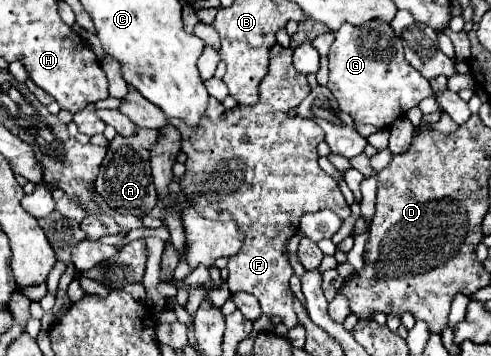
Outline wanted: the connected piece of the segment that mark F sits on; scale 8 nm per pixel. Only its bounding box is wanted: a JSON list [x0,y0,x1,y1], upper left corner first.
[169,44,351,328]

